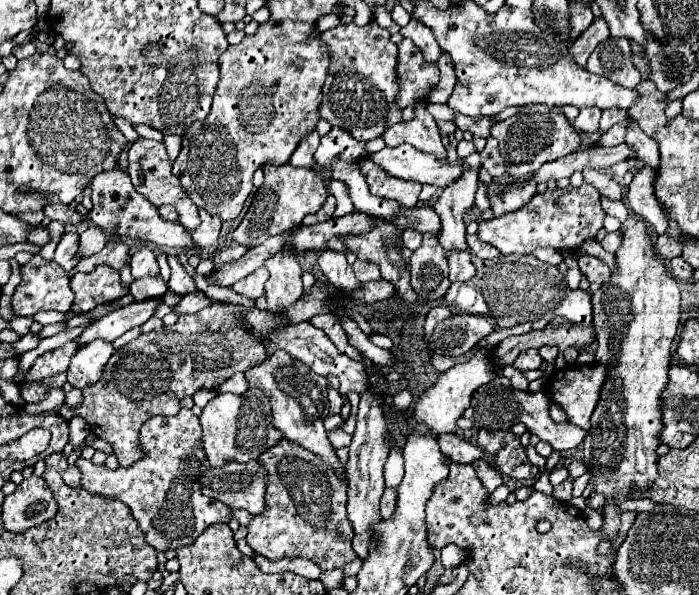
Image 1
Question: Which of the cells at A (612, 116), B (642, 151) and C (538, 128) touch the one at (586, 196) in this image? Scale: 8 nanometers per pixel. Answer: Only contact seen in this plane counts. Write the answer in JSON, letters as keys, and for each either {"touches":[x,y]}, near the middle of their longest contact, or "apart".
{"A":"apart","B":"apart","C":"apart"}

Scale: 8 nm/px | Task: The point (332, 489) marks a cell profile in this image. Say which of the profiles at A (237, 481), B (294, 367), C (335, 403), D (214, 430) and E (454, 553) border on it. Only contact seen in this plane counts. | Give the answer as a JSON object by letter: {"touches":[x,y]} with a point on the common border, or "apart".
{"A":{"touches":[266,485]},"B":{"touches":[316,455]},"C":"apart","D":{"touches":[270,447]},"E":"apart"}

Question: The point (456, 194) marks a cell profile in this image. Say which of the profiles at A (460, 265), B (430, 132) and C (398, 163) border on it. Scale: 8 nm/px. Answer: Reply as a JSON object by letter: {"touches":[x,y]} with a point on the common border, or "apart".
{"A":{"touches":[457,248]},"B":"apart","C":{"touches":[459,176]}}

